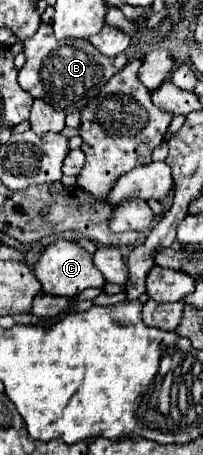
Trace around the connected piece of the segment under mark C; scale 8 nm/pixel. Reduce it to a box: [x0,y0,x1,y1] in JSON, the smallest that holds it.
[34,239,104,297]

